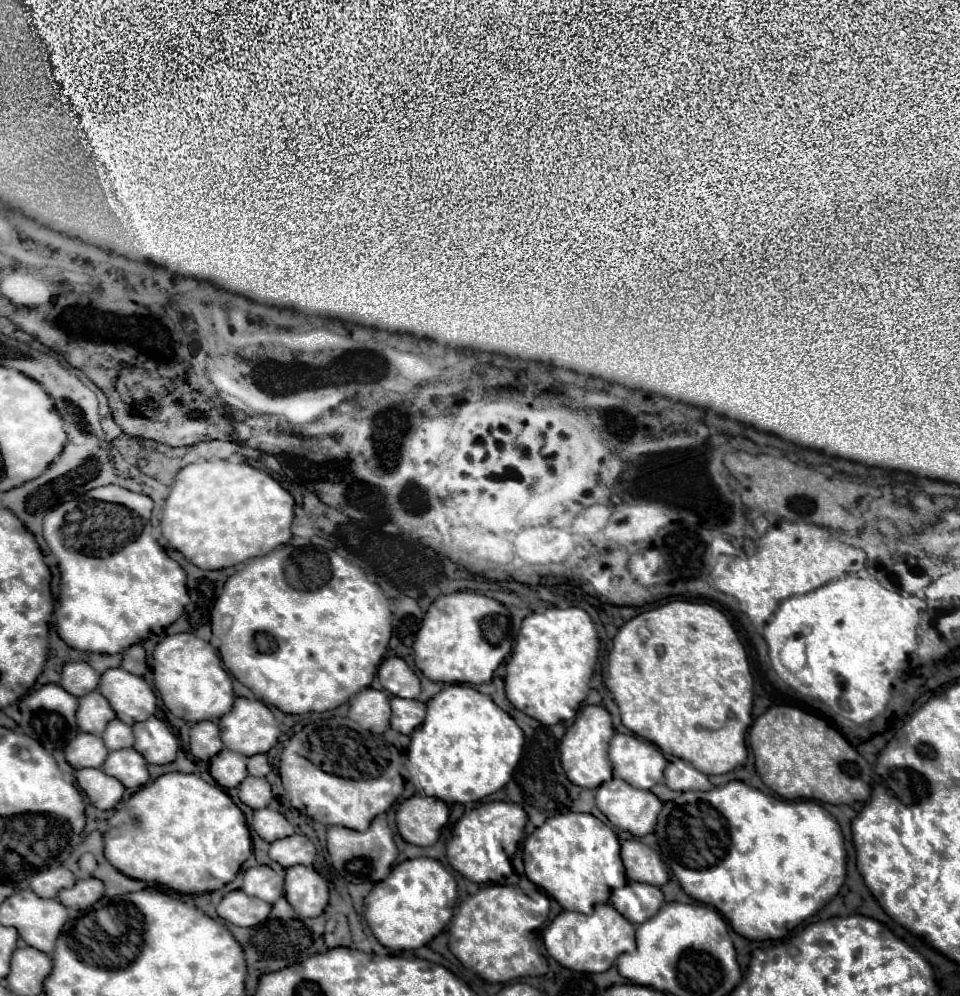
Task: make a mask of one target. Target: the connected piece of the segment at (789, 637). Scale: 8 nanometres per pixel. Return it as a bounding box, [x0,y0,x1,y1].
[764,576,926,724]

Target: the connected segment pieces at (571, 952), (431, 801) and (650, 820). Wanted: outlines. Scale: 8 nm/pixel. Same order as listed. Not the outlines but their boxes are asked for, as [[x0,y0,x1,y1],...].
[[544,904,636,972],[396,796,448,846],[596,778,662,836]]

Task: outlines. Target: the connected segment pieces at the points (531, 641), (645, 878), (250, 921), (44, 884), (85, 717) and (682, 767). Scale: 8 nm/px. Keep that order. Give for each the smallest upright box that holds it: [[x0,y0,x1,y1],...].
[[506,606,598,726],[622,838,668,886],[216,890,272,926],[30,866,76,898],[76,690,116,736],[664,758,712,790]]

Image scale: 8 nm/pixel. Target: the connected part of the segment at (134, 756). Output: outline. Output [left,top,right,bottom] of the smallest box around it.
[102,748,150,788]

